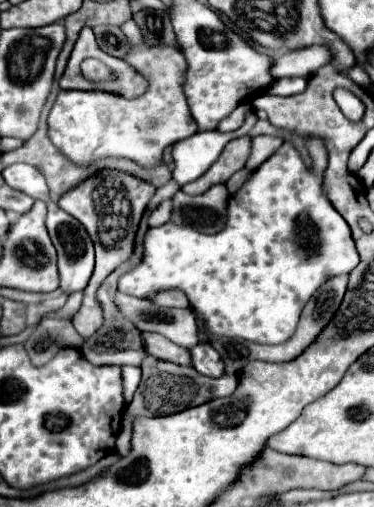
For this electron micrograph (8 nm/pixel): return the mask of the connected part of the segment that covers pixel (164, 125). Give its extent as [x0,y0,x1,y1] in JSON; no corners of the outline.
[47,20,197,168]

